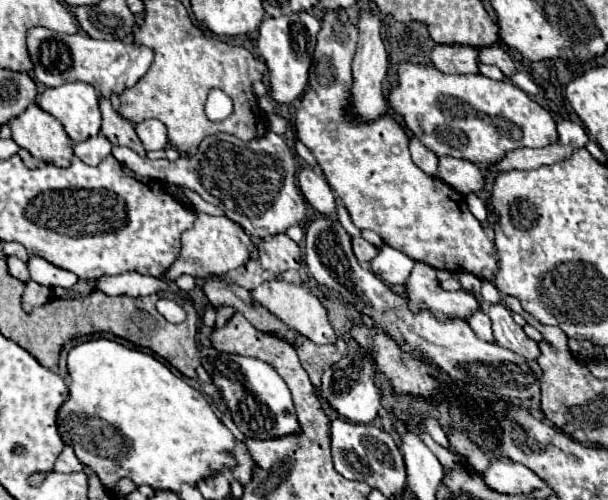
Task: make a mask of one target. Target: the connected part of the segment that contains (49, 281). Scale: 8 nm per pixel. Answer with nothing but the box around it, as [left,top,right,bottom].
[28,255,76,289]

